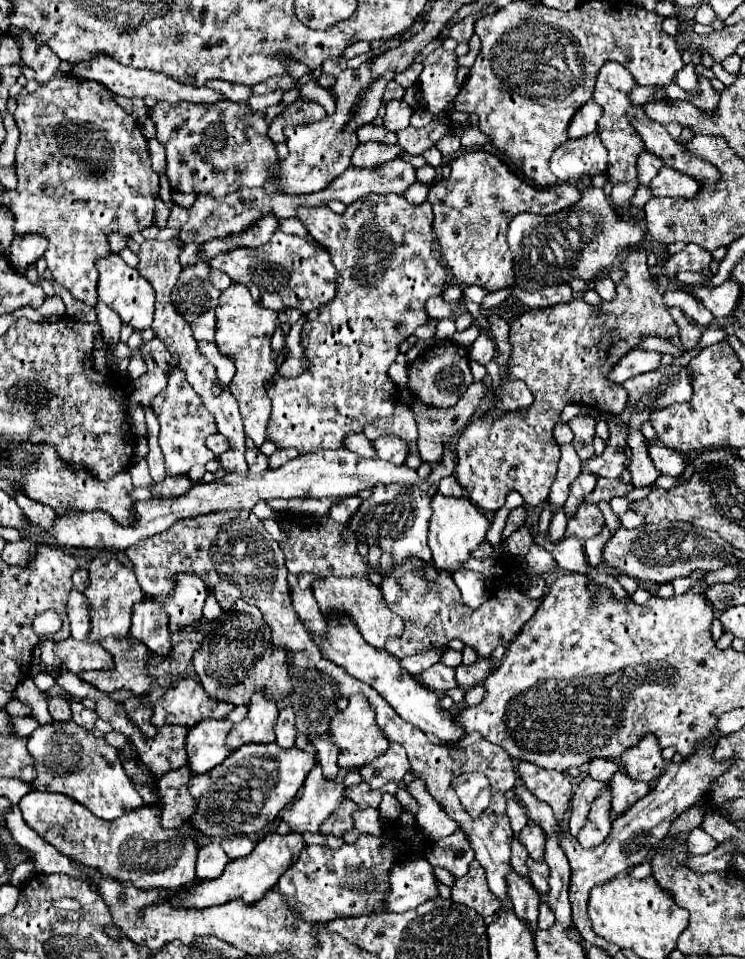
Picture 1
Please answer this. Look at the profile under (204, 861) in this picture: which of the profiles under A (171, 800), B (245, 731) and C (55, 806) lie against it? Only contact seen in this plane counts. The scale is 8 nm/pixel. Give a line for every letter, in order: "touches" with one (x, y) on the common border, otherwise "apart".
A: apart
B: apart
C: touches (195, 864)

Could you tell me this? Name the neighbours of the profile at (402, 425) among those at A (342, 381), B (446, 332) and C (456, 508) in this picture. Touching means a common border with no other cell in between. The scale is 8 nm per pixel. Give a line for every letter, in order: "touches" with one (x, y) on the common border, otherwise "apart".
A: touches (382, 418)
B: apart
C: apart

